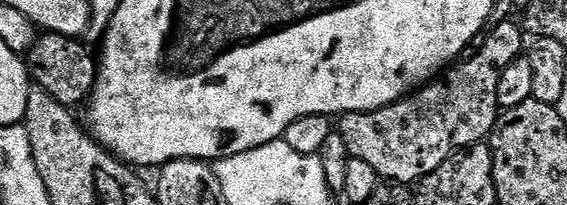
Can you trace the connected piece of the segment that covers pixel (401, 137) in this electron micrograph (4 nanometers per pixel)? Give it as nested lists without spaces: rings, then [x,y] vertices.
[[[509,21],[491,28],[483,36],[482,49],[478,49],[474,57],[449,66],[435,79],[412,94],[405,95],[397,103],[391,103],[377,111],[345,113],[339,116],[338,132],[346,143],[349,156],[366,161],[366,165],[371,165],[374,173],[378,173],[381,180],[389,184],[415,185],[422,177],[426,177],[426,173],[434,173],[434,169],[438,169],[438,165],[442,165],[442,161],[446,161],[455,151],[468,147],[471,143],[487,140],[501,110],[498,105],[498,80],[502,78],[502,69],[521,58],[525,50],[526,35],[521,24],[516,23]]]

